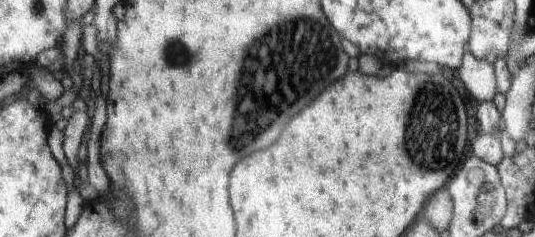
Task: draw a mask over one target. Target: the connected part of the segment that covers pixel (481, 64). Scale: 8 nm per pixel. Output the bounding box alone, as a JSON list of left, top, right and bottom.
[457,46,495,103]

